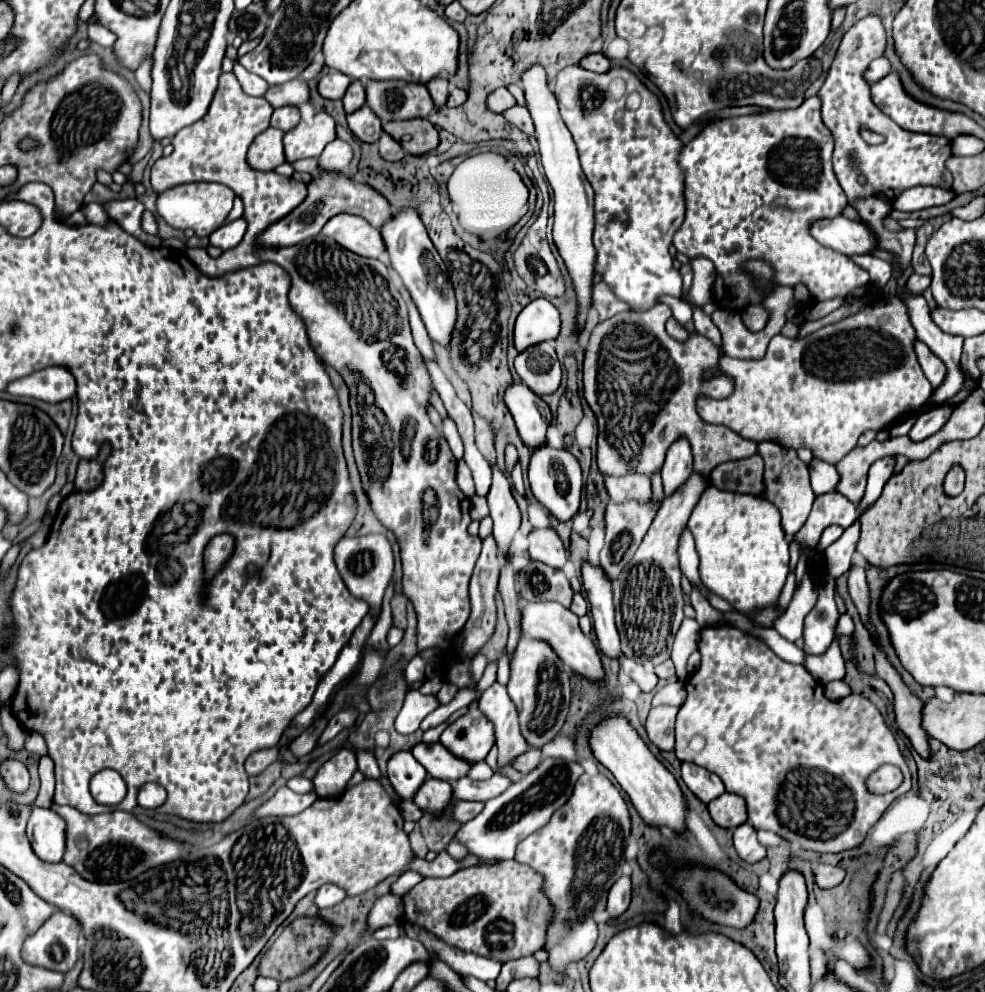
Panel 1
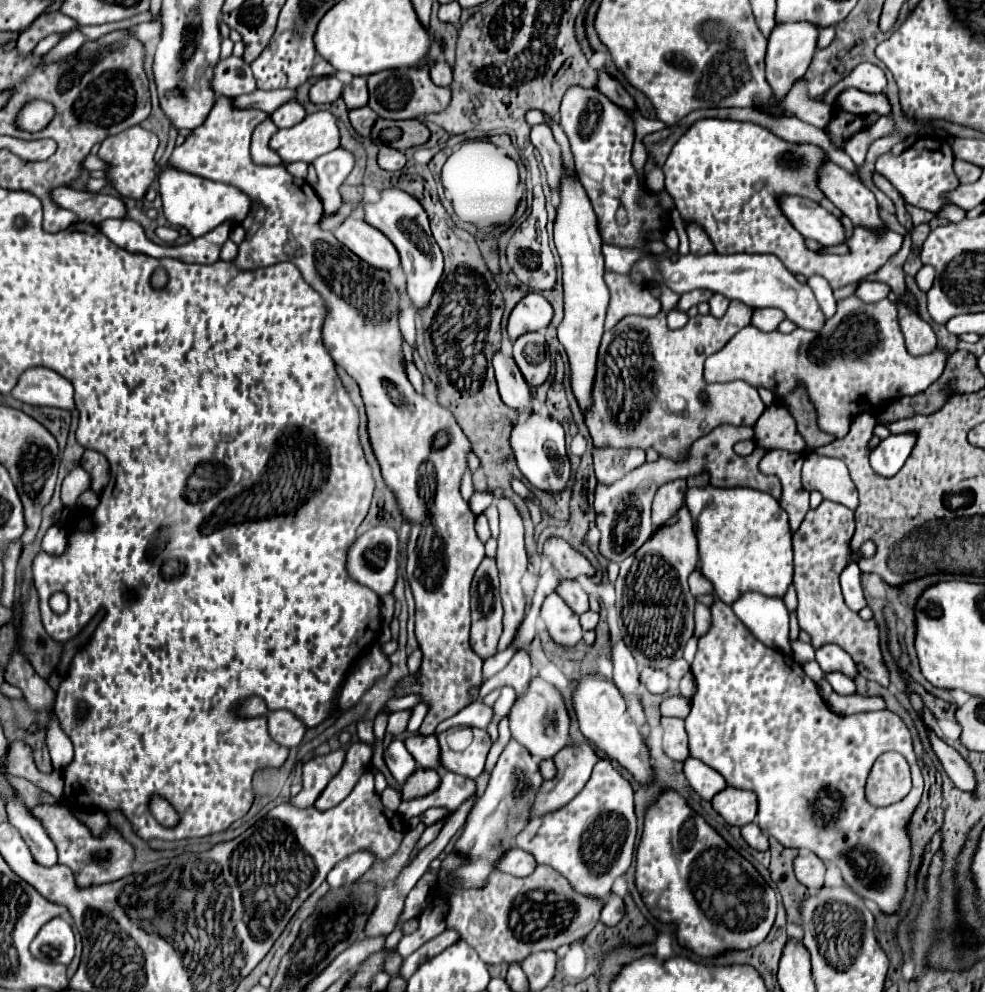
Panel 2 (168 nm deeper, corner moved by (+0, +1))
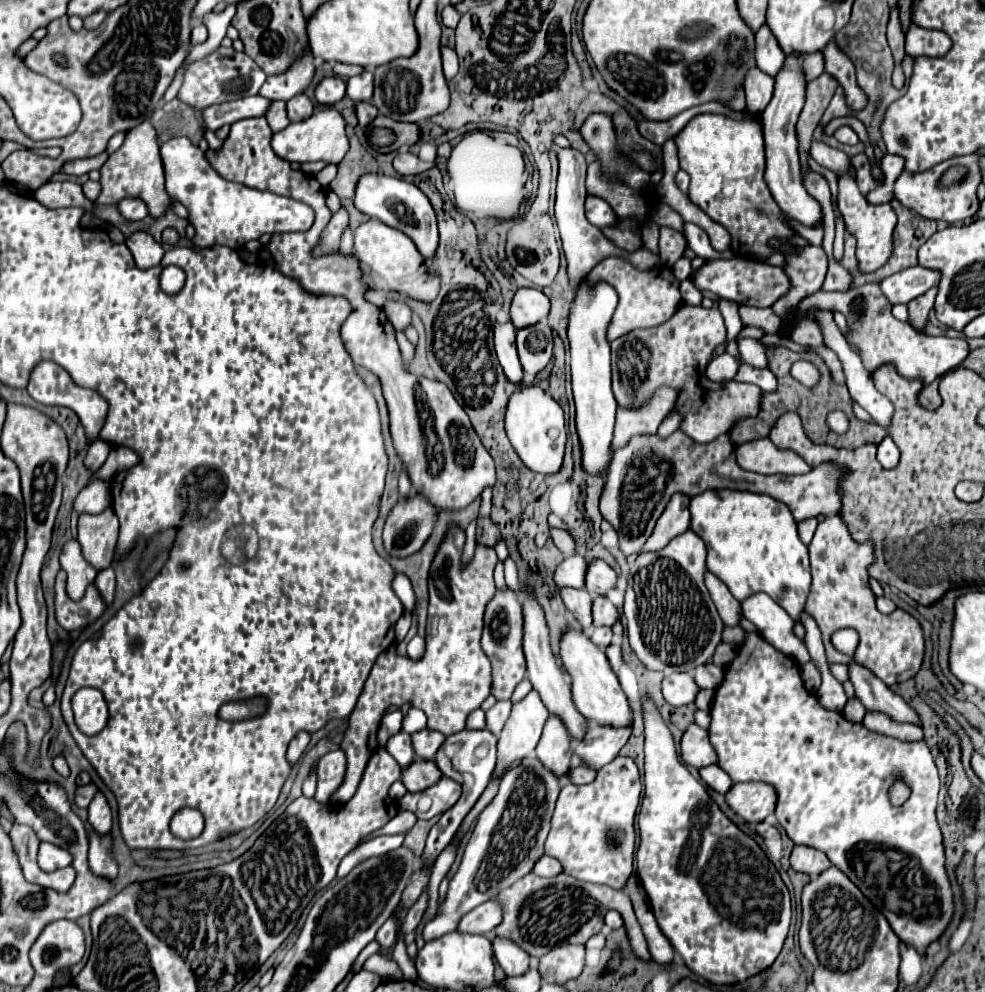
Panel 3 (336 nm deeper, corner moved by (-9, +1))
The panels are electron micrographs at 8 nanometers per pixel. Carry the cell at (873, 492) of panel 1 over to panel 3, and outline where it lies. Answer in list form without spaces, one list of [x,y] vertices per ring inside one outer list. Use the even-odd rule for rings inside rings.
[[[884,437],[882,443],[878,445],[878,461],[884,469],[894,469],[898,465],[900,459],[900,451],[896,447],[896,443],[890,437]]]

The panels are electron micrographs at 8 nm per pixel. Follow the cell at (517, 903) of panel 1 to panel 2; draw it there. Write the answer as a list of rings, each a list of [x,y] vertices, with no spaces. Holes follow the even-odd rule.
[[[539,865],[529,877],[513,877],[509,873],[493,873],[489,877],[489,883],[485,889],[459,889],[449,899],[449,915],[447,915],[447,927],[455,927],[461,933],[461,939],[465,939],[473,949],[481,955],[481,959],[487,965],[493,963],[513,963],[523,961],[531,953],[547,951],[547,949],[559,949],[561,945],[575,943],[583,939],[599,921],[599,911],[603,909],[605,899],[585,897],[583,893],[577,893],[561,873],[557,873],[549,865]]]

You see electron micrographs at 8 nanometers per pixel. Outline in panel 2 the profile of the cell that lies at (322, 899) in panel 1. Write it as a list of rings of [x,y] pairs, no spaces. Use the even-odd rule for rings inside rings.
[[[353,853],[353,857],[339,861],[327,875],[327,883],[331,885],[331,889],[337,889],[341,885],[349,885],[353,881],[357,881],[369,867],[373,865],[373,853]]]

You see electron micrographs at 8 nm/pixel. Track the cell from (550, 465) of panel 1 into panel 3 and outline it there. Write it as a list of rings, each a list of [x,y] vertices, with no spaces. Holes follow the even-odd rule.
[[[518,387],[508,401],[506,433],[522,463],[540,475],[556,475],[562,469],[566,449],[566,421],[562,407],[540,387]]]

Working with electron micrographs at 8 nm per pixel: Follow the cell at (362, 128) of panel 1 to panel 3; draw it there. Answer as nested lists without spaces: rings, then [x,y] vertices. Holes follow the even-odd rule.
[[[358,103],[358,105],[356,105],[356,115],[358,115],[360,127],[366,129],[366,127],[376,119],[378,109],[376,109],[372,103]]]

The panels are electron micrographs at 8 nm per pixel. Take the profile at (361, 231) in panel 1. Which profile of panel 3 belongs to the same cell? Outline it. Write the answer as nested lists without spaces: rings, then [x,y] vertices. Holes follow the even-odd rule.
[[[368,219],[354,231],[354,253],[364,267],[368,267],[372,273],[378,273],[388,289],[400,291],[402,295],[418,301],[432,301],[434,295],[438,295],[438,277],[426,275],[422,255],[402,231],[388,227],[378,219]]]

